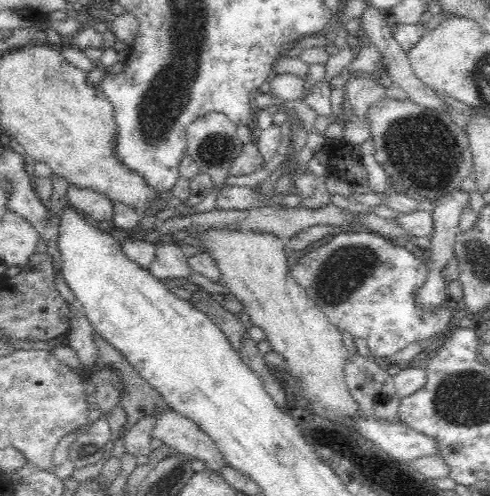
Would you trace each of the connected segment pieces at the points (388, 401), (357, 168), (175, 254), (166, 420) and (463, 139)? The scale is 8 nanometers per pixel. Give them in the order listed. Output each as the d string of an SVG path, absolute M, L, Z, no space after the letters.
M348 342L348 358L344 362L344 380L346 386L350 390L350 394L356 398L356 404L360 406L360 412L374 416L374 418L384 418L384 420L392 420L398 422L398 402L400 396L394 394L394 382L386 372L386 366L378 360L366 358L362 354L358 354L358 350L354 346L350 346Z
M328 142L324 144L324 156L326 156L326 170L330 176L338 176L340 180L346 180L348 184L362 186L368 182L368 172L362 164L362 158L354 154L354 144L344 142Z
M160 242L156 244L156 252L154 252L154 260L148 268L150 276L154 276L156 280L186 280L192 274L192 268L188 264L190 258L186 258L182 254L182 246L176 246L174 242Z
M168 410L158 414L158 424L154 428L154 438L162 440L164 446L170 446L180 456L192 456L206 464L206 470L222 476L224 468L228 468L226 456L218 450L216 442L204 430L196 428L188 418Z
M388 96L372 100L364 110L372 130L374 158L398 188L408 188L416 200L432 204L446 192L454 192L474 172L470 134L462 130L446 112L424 108L414 100L394 100Z

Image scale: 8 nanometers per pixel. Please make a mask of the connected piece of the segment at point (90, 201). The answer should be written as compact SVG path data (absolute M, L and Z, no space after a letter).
M68 182L66 196L68 196L68 206L82 212L84 216L90 216L90 218L94 218L98 222L114 218L112 200L106 198L104 194L100 194L98 190L84 188L84 186Z

